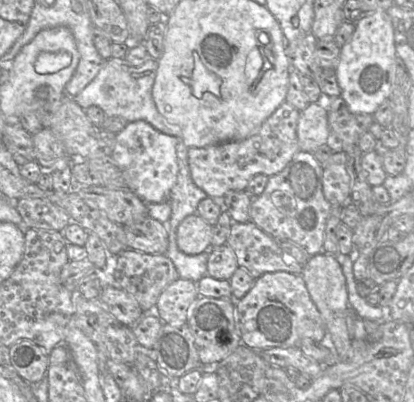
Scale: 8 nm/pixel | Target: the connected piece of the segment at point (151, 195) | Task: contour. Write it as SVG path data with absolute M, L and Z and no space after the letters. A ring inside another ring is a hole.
M143 120L128 122L126 127L116 134L110 157L121 171L126 188L143 202L150 204L169 201L178 175L174 137L160 132Z

